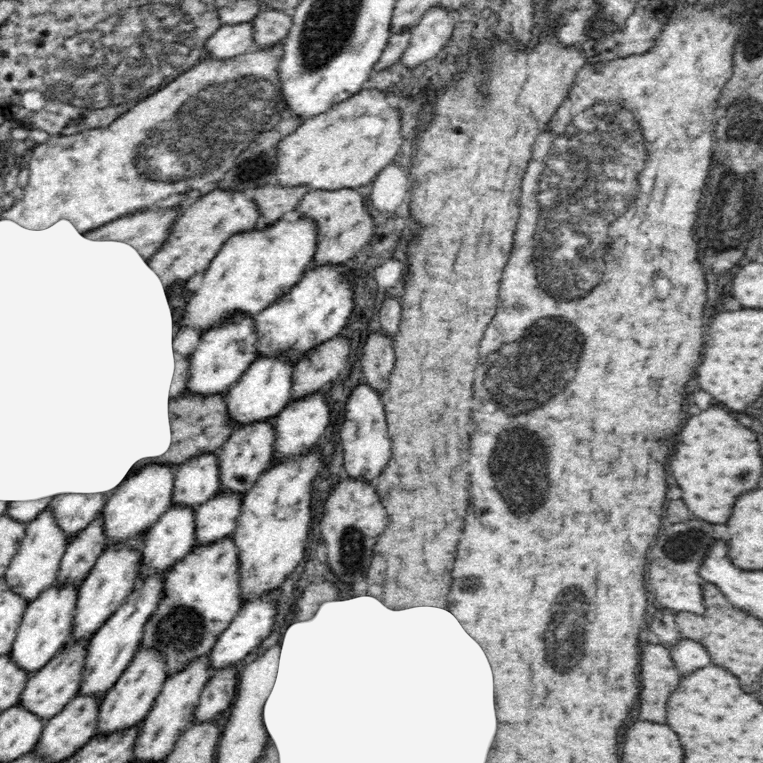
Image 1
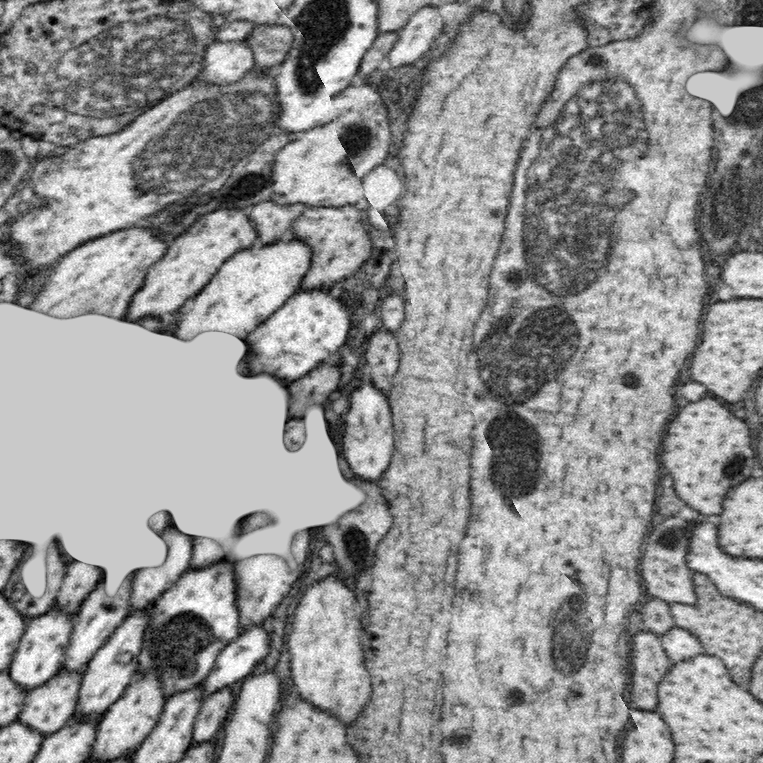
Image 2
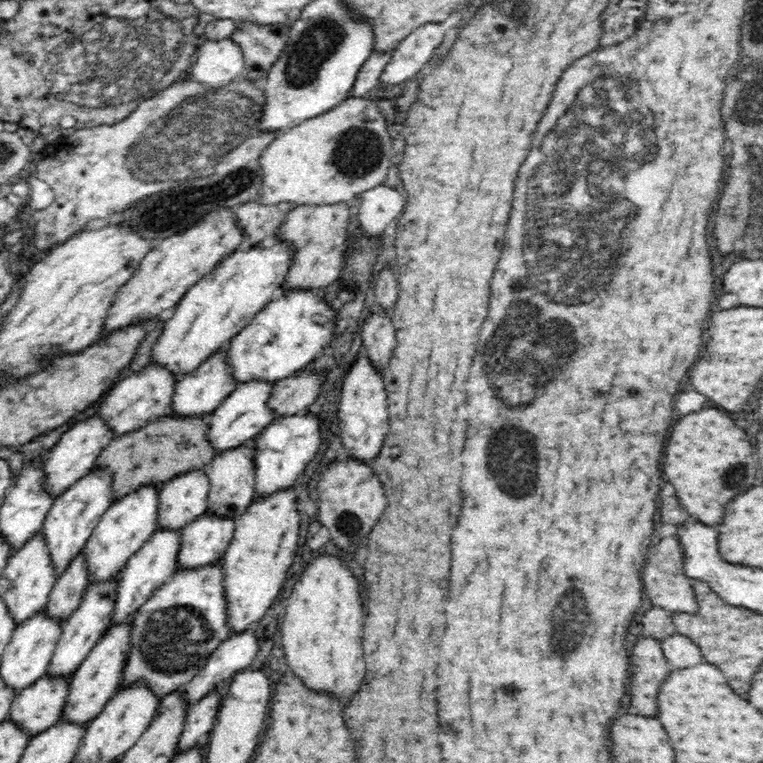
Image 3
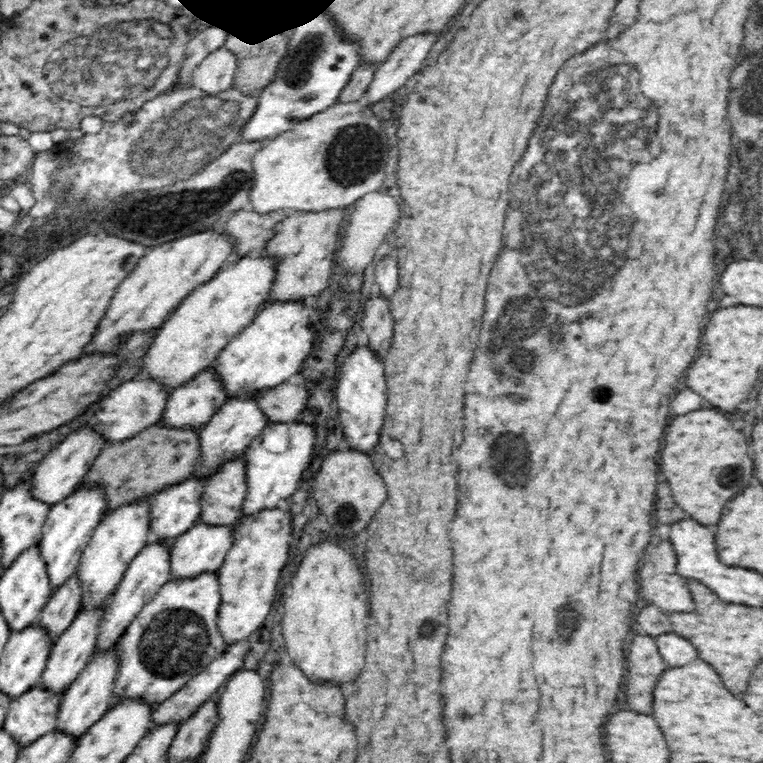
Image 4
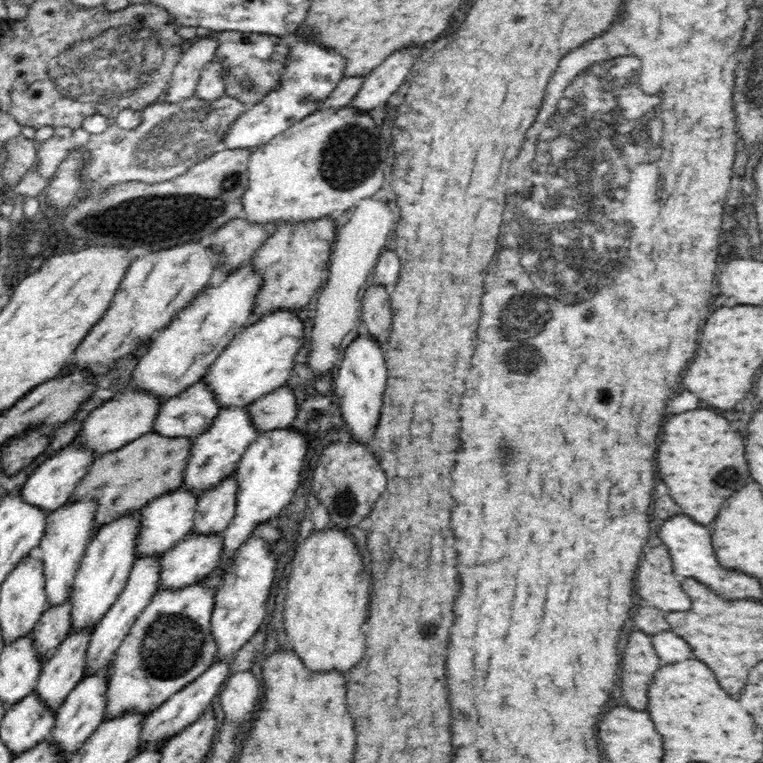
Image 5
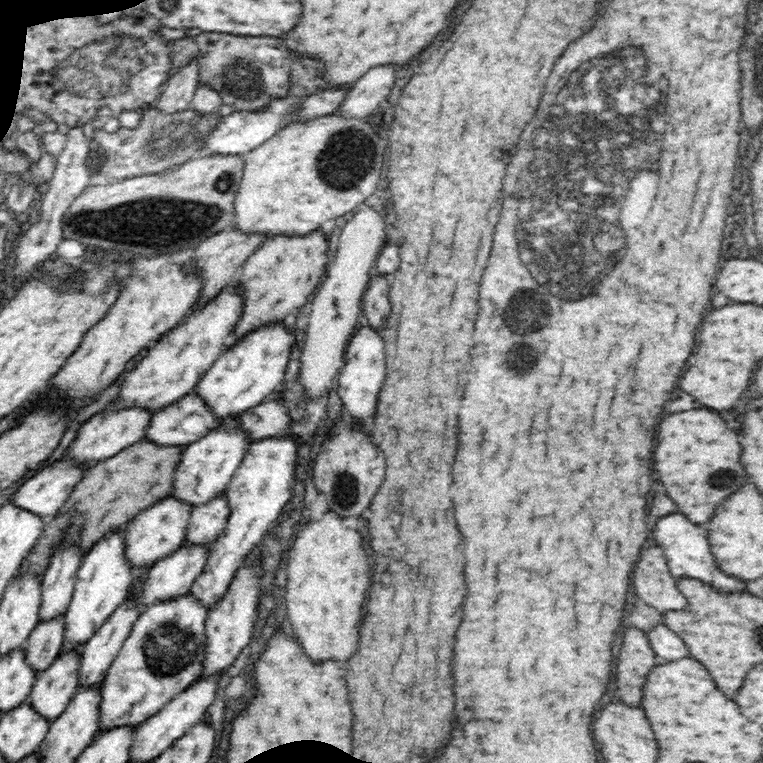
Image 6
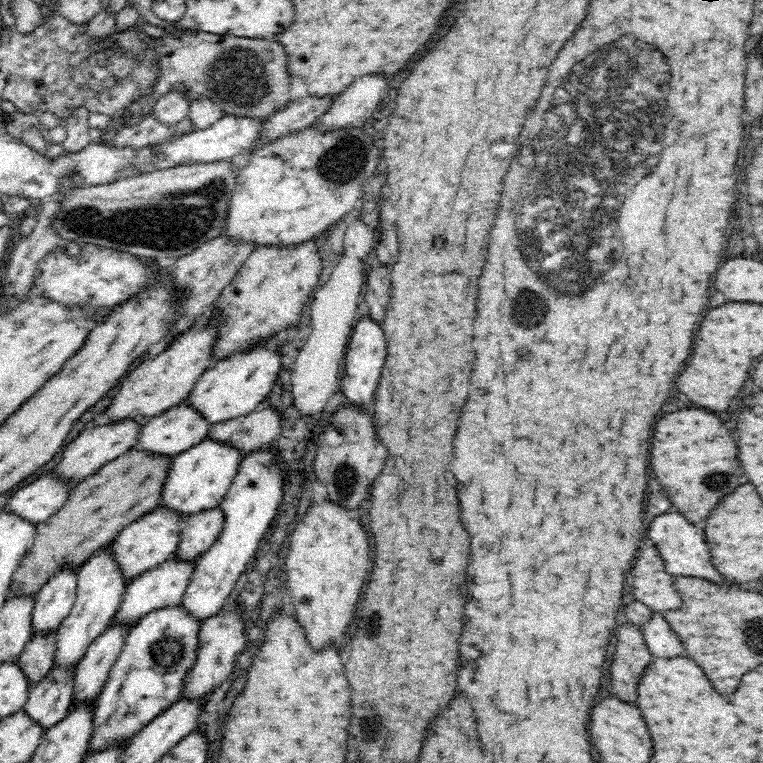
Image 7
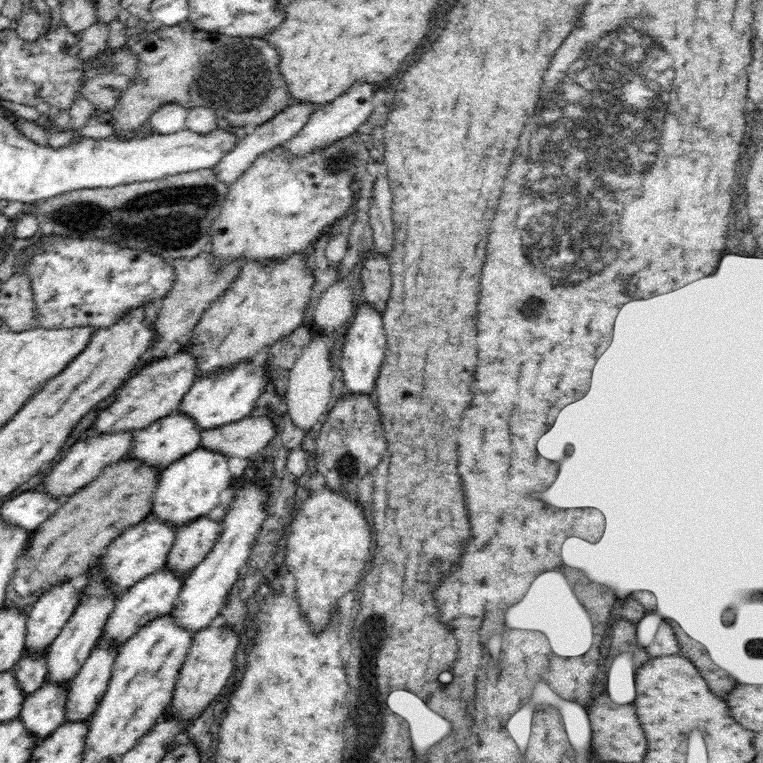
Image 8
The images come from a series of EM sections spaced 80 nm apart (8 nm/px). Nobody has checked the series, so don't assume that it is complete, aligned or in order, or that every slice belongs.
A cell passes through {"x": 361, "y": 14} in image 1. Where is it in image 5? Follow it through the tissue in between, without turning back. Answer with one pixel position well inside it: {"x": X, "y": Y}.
{"x": 312, "y": 72}

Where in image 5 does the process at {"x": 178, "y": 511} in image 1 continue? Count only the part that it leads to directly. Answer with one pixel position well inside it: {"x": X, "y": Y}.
{"x": 145, "y": 578}

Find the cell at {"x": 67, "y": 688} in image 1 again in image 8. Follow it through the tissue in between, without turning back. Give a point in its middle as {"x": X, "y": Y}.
{"x": 9, "y": 746}

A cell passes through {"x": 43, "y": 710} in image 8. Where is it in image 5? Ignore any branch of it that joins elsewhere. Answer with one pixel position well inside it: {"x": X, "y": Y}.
{"x": 65, "y": 670}

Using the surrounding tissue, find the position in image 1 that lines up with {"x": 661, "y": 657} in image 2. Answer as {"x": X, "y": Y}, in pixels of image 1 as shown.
{"x": 666, "y": 666}

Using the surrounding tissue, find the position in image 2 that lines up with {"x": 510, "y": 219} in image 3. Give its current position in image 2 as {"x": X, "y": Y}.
{"x": 505, "y": 210}

